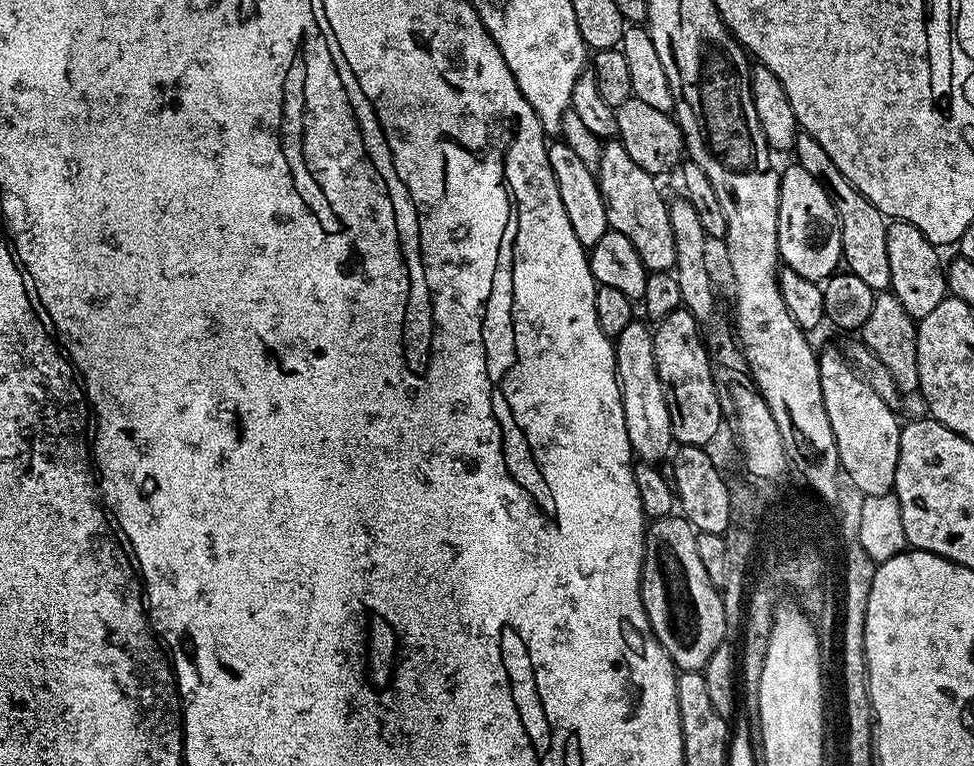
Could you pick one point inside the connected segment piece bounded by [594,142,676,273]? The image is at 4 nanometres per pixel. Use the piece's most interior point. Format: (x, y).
(634, 206)

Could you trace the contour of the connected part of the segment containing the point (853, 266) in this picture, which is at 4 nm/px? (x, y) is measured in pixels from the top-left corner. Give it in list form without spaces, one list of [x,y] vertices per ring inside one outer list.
[[[807,134],[797,135],[794,160],[795,163],[802,166],[802,170],[807,170],[811,176],[818,178],[818,186],[826,190],[826,198],[830,198],[838,214],[844,247],[842,260],[847,271],[862,278],[862,282],[866,282],[866,286],[870,286],[873,293],[889,291],[892,286],[890,258],[886,254],[886,234],[889,221],[848,181],[846,174],[842,174],[842,170],[834,166],[834,158],[830,158],[830,154],[822,150],[822,146],[814,137]]]

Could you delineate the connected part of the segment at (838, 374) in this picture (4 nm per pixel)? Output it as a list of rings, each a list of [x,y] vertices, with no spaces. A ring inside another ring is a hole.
[[[839,347],[821,351],[818,359],[826,414],[834,430],[841,469],[849,476],[851,485],[865,496],[893,491],[902,427],[901,421],[896,421],[897,413],[874,390],[870,390],[867,380],[844,359]]]

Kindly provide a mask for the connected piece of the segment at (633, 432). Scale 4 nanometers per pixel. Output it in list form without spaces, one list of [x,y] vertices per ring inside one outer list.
[[[633,318],[630,326],[626,326],[626,330],[615,337],[616,374],[620,382],[622,410],[626,414],[626,430],[633,453],[645,464],[659,465],[673,455],[674,441],[670,406],[666,406],[666,394],[662,378],[658,378],[658,366],[654,358],[653,329],[647,326],[649,327],[643,319]]]

